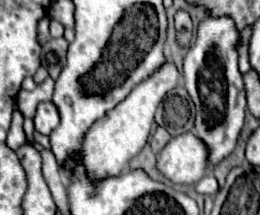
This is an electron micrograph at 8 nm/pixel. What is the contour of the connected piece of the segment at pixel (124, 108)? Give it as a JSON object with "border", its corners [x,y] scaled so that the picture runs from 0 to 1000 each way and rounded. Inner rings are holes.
{"border":[[[638,284],[631,302],[615,302],[615,321],[600,321],[600,340],[538,377],[538,395],[523,395],[492,433],[492,451],[462,470],[462,488],[446,488],[431,516],[415,516],[392,553],[377,553],[346,591],[315,674],[315,721],[323,721],[315,758],[354,842],[385,842],[415,814],[462,814],[485,786],[492,749],[562,674],[592,563],[592,516],[631,460],[631,442],[677,405],[685,367],[692,367],[692,330],[662,284]]]}

